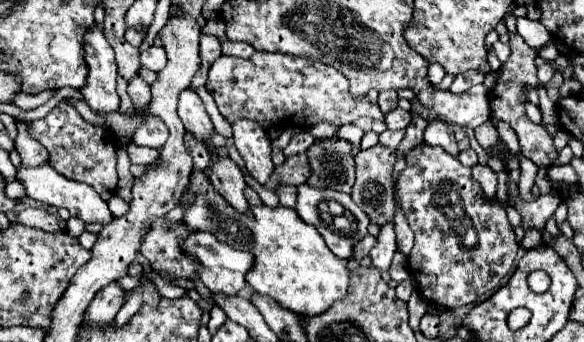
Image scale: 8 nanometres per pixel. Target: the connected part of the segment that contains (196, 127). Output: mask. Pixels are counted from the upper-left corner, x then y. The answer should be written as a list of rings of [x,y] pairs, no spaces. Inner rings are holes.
[[[184,90],[178,100],[178,116],[184,122],[184,128],[196,138],[202,140],[208,146],[208,140],[214,134],[214,124],[210,116],[204,110],[202,98],[194,90]]]

